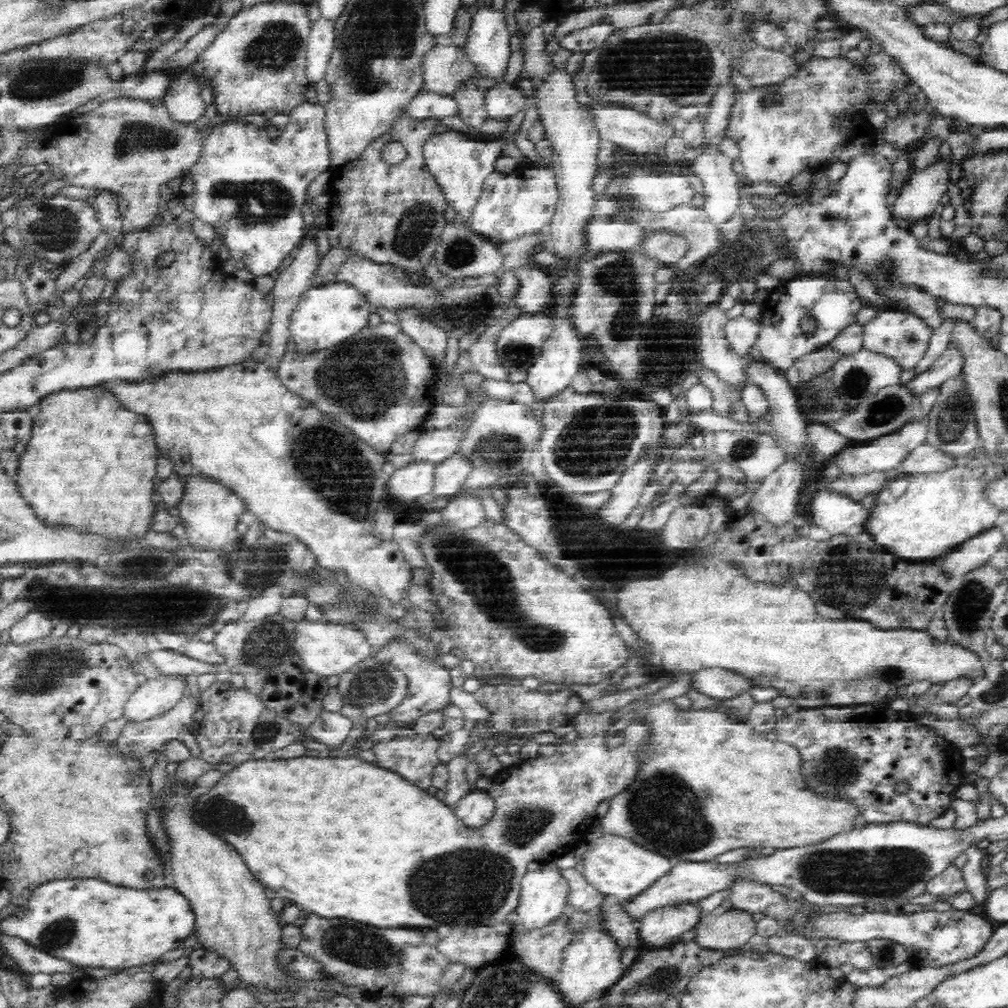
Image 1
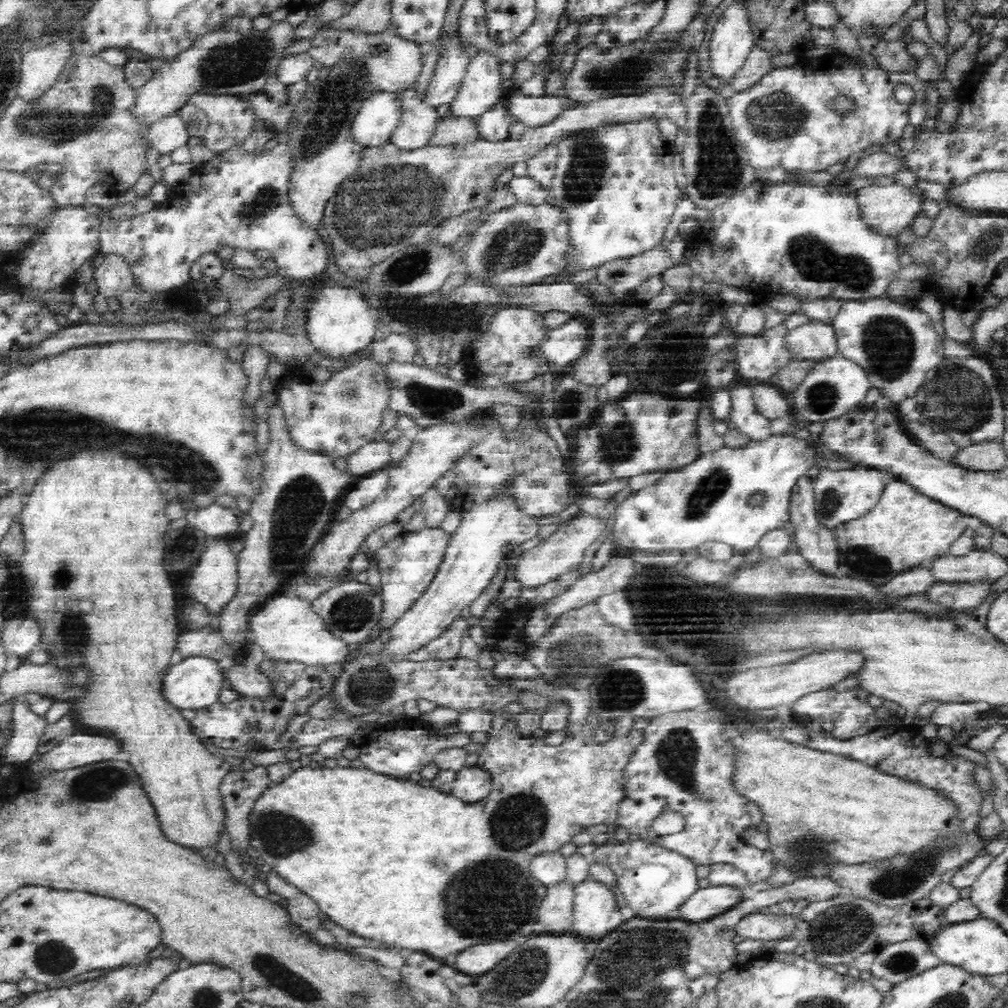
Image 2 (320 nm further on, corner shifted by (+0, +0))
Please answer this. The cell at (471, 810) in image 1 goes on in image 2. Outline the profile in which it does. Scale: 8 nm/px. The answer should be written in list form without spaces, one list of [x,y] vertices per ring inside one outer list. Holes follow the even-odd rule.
[[[472,765],[458,769],[456,774],[451,792],[463,803],[477,803],[492,792],[493,780],[486,768]]]

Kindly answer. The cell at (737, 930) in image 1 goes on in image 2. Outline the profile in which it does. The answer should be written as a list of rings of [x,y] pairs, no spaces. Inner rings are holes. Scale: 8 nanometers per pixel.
[[[756,912],[742,916],[732,926],[731,930],[734,931],[735,935],[742,936],[745,939],[752,939],[759,943],[764,940],[788,936],[792,926],[794,926],[794,917]]]

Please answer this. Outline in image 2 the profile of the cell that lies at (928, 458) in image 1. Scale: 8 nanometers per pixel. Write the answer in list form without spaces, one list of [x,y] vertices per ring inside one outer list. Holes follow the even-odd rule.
[[[997,440],[982,441],[978,444],[968,444],[968,446],[958,447],[954,454],[949,457],[954,465],[971,471],[996,470],[1006,466],[1002,447]]]

